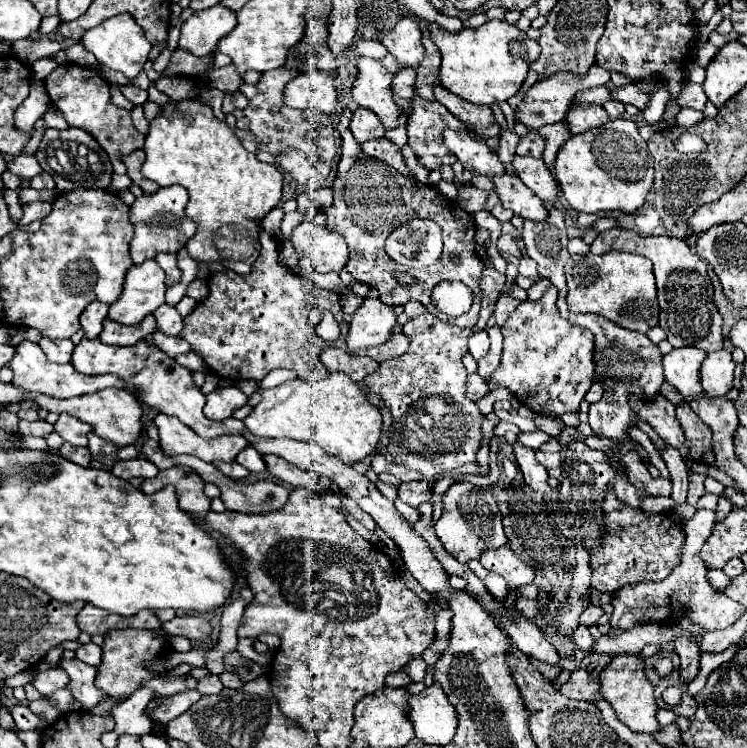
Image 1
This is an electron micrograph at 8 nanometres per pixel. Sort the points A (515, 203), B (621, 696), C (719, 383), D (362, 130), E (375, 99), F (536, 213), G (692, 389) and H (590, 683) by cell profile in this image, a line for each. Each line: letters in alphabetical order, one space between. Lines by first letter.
A F
B
C
D
E
G
H

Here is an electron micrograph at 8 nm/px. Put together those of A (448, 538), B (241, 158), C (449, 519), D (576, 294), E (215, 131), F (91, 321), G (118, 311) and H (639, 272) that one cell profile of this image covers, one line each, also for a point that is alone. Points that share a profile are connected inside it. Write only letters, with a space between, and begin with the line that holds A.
A C
B E
D H
F
G

